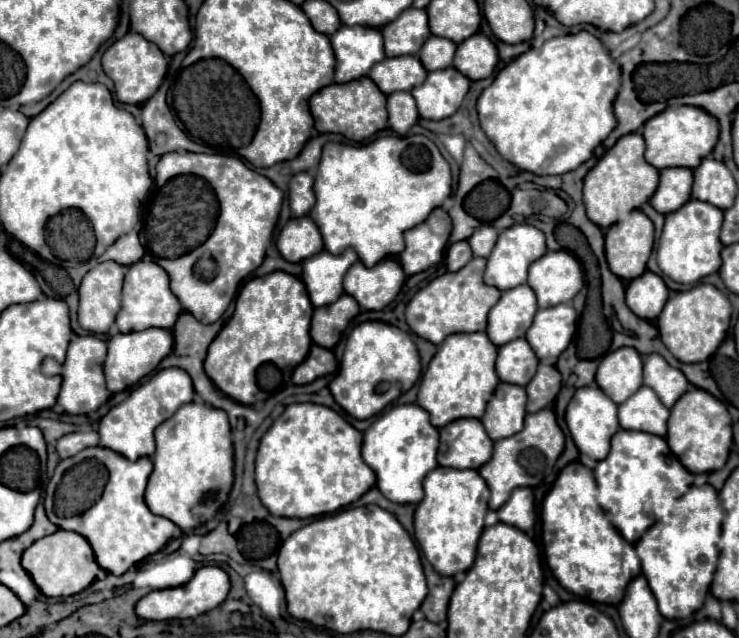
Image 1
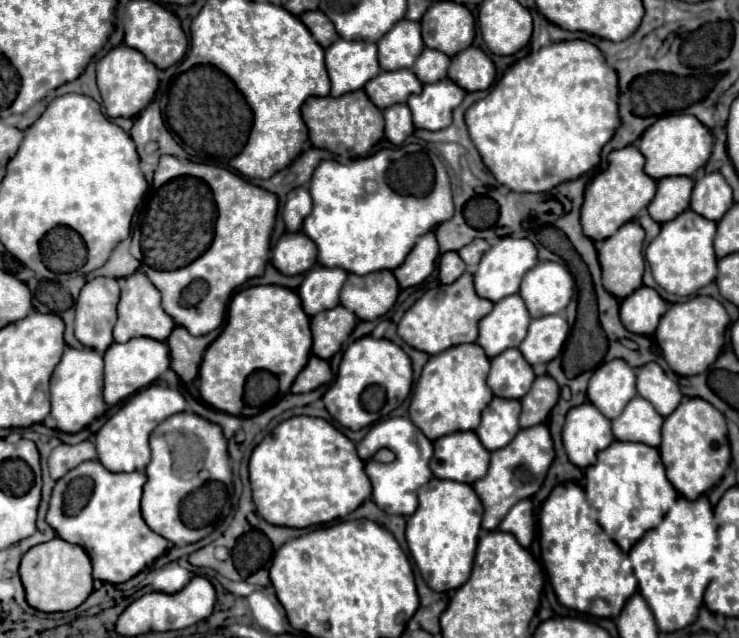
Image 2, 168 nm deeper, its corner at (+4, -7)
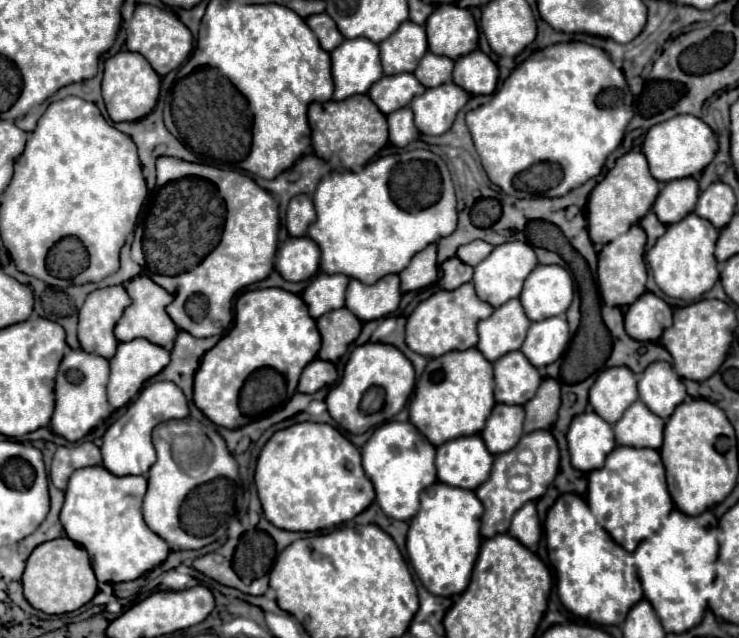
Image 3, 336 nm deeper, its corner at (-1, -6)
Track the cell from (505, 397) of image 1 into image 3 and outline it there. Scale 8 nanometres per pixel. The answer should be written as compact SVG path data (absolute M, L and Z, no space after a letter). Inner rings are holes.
M498 403L492 409L492 415L486 421L486 427L480 433L480 437L484 439L492 455L500 455L516 447L518 439L522 437L522 423L524 423L522 407L510 407Z

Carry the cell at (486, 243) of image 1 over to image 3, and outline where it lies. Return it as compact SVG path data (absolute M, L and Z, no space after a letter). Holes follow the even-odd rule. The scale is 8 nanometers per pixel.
M476 239L476 241L468 243L468 245L462 245L462 247L458 249L456 257L458 257L460 261L464 261L464 263L468 263L468 265L474 267L474 265L478 265L482 259L486 259L486 255L490 255L492 249L494 249L494 247L492 247L490 243Z

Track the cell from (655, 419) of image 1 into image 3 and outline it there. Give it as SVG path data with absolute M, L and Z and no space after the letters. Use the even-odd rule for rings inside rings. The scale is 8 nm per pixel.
M642 401L628 407L624 417L614 427L614 437L618 445L626 447L650 447L660 449L662 445L664 421L658 419Z

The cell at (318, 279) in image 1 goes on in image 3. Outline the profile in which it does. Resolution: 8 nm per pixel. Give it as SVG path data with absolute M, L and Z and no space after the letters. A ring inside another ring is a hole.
M318 273L314 279L310 279L308 287L302 293L302 299L310 315L318 319L326 311L344 307L344 293L348 281L350 279L346 275L326 275L326 273Z

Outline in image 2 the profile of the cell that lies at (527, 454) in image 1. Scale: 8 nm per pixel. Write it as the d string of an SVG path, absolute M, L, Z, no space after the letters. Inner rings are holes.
M547 423L519 430L517 436L505 448L491 452L489 472L473 484L473 488L485 508L483 524L481 524L483 530L495 530L497 524L505 518L505 512L509 512L509 508L513 504L517 504L517 500L531 498L541 488L541 484L547 476L547 470L553 462L553 456L555 456L553 440L551 440Z

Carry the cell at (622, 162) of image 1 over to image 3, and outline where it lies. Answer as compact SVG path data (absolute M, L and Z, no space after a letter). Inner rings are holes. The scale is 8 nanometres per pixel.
M630 151L622 155L620 159L616 159L616 165L592 189L588 205L586 205L590 239L598 245L606 245L618 235L626 233L632 225L636 225L652 209L652 203L658 197L658 193L660 193L660 185L650 175L646 157L640 151Z

